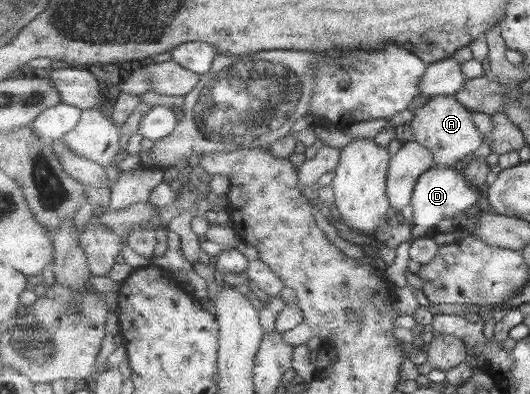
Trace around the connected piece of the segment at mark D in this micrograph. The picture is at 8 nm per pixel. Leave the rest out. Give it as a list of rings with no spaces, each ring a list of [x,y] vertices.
[[[446,166],[430,168],[426,174],[420,176],[411,200],[414,216],[412,223],[414,239],[424,237],[430,228],[434,229],[438,226],[440,220],[444,220],[444,218],[451,220],[460,212],[464,212],[466,208],[474,206],[478,195],[478,193],[474,193],[474,187],[468,183],[463,172]]]

